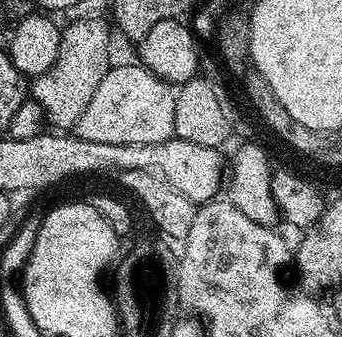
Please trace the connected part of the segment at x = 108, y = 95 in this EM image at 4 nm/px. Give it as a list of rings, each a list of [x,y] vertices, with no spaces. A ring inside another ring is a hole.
[[[140,62],[115,63],[104,74],[88,108],[80,115],[76,134],[88,142],[109,144],[159,144],[174,136],[175,89]]]

